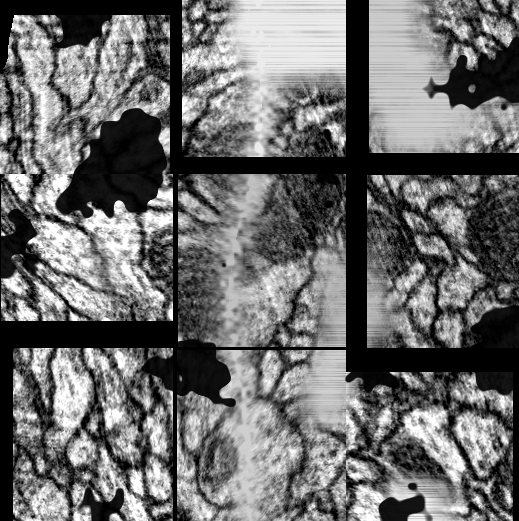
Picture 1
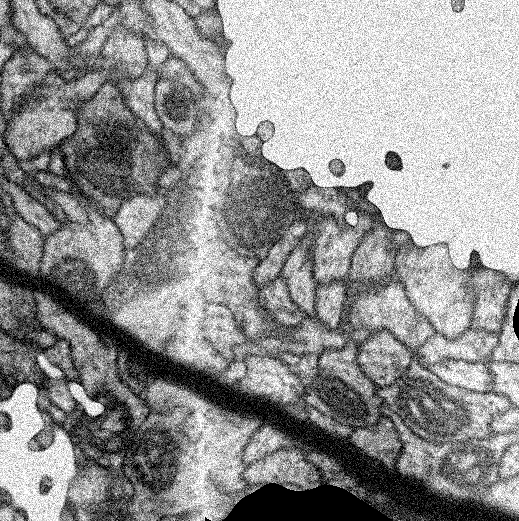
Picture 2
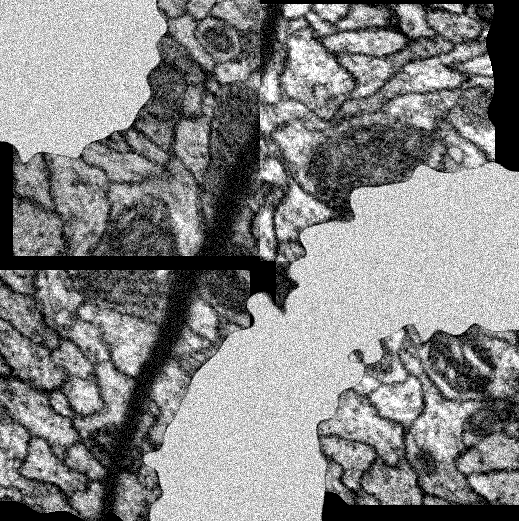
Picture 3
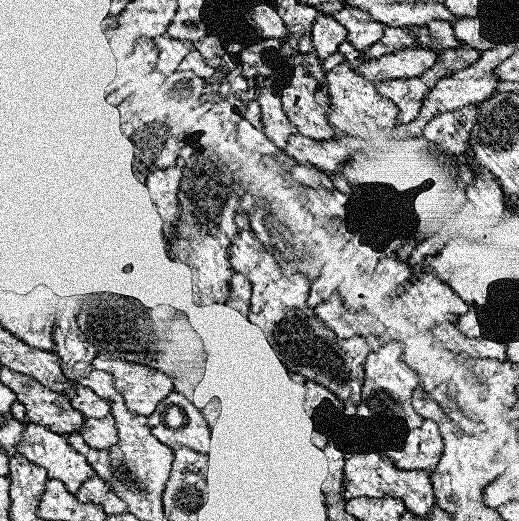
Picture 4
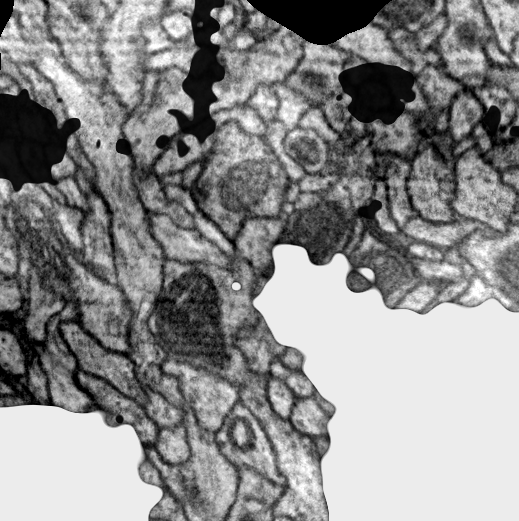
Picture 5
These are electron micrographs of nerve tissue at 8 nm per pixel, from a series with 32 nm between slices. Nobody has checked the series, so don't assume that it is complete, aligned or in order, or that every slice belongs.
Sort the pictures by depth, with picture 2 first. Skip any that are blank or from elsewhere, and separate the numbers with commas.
2, 1, 3, 4, 5

